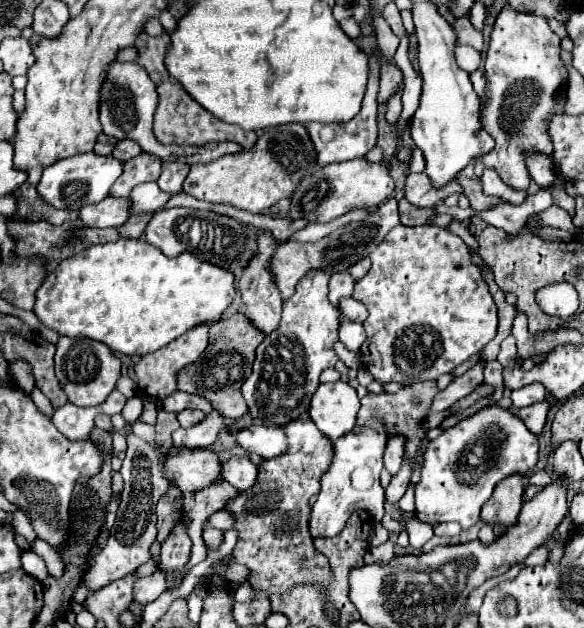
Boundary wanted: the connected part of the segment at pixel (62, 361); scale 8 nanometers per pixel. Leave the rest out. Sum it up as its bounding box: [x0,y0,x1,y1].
[55,337,121,407]

